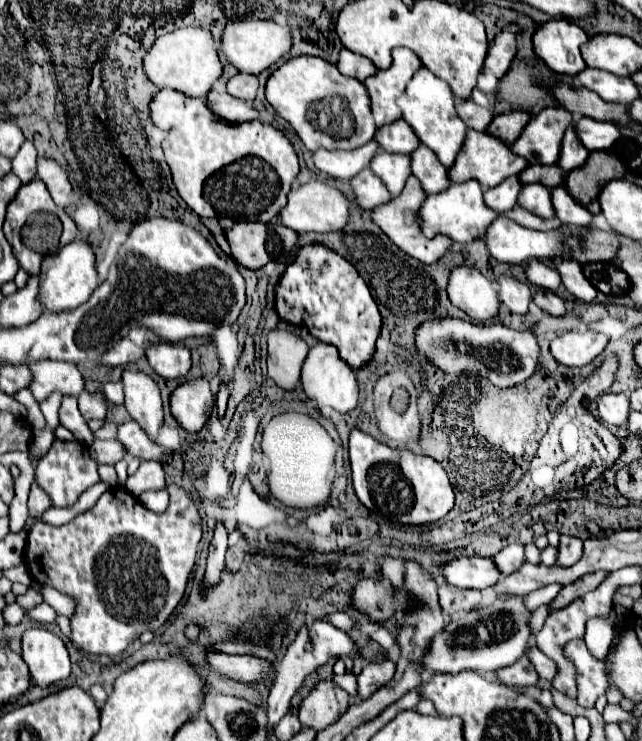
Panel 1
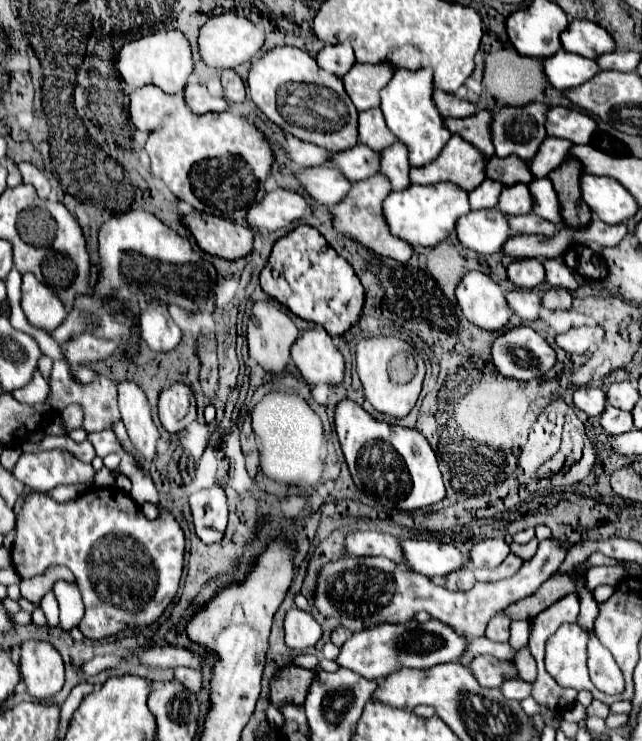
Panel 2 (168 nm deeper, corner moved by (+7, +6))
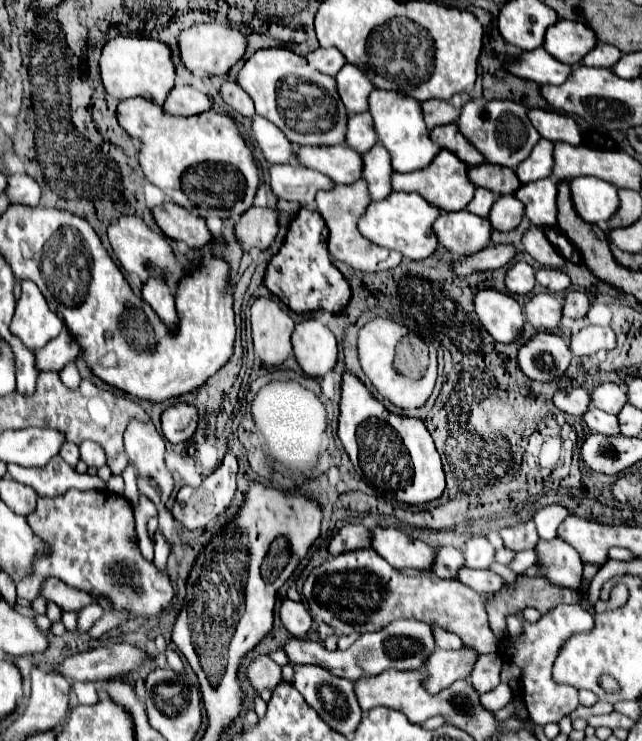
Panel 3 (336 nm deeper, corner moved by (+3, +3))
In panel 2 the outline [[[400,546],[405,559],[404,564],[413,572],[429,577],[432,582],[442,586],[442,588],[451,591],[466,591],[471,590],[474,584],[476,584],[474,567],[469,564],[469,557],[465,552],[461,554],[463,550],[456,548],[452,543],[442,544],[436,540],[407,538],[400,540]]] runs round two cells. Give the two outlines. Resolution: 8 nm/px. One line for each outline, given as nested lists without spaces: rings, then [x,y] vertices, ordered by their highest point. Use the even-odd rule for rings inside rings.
[[[407,538],[400,540],[404,564],[413,572],[433,578],[454,573],[469,564],[467,554],[452,543]]]
[[[471,564],[463,566],[459,570],[455,570],[454,573],[449,573],[437,577],[430,578],[432,582],[442,586],[442,588],[451,591],[466,591],[471,590],[474,584],[476,584],[476,578],[474,578],[474,567]]]

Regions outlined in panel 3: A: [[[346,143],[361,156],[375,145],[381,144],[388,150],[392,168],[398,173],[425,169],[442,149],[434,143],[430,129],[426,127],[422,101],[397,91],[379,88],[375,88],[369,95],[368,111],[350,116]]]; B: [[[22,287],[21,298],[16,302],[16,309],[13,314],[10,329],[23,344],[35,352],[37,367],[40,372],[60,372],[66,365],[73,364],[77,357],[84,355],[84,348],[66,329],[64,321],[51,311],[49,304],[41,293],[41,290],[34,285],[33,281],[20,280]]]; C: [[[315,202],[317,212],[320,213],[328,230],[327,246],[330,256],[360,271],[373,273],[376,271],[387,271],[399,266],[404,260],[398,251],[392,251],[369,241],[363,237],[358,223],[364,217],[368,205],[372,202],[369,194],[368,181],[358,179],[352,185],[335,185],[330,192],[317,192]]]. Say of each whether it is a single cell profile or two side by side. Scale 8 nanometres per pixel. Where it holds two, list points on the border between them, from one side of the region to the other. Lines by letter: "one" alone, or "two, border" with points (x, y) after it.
A: two, border (369, 110), (374, 127), (379, 143)
B: two, border (65, 327), (50, 340), (35, 352)
C: one

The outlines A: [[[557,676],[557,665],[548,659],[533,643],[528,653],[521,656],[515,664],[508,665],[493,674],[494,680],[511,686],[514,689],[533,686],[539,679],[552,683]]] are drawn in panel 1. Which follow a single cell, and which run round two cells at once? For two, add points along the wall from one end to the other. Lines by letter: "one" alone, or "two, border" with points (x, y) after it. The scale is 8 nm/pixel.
A: two, border (525, 654), (532, 666), (540, 678)

